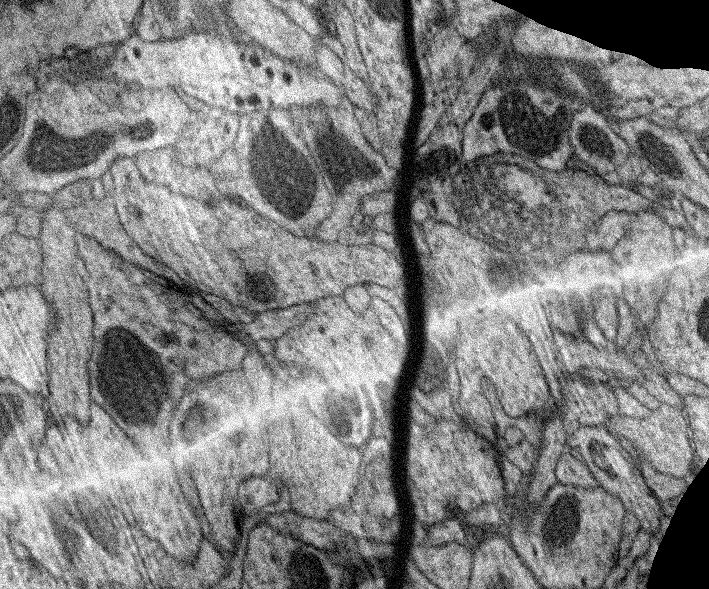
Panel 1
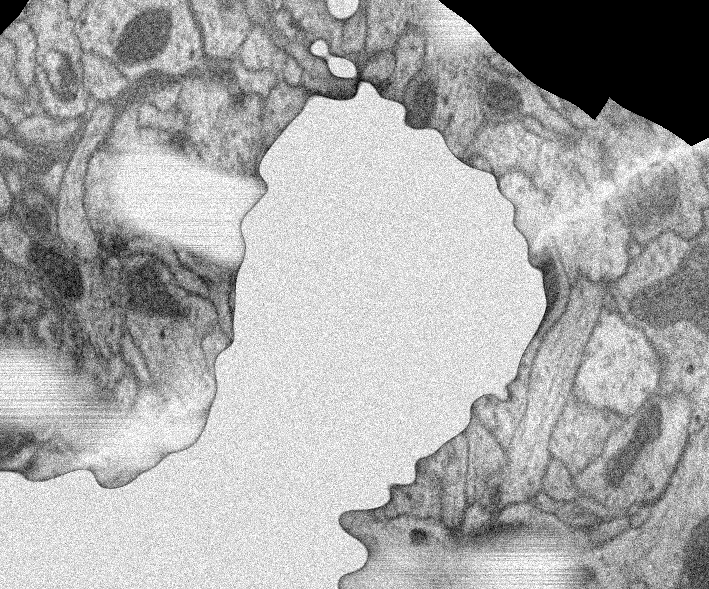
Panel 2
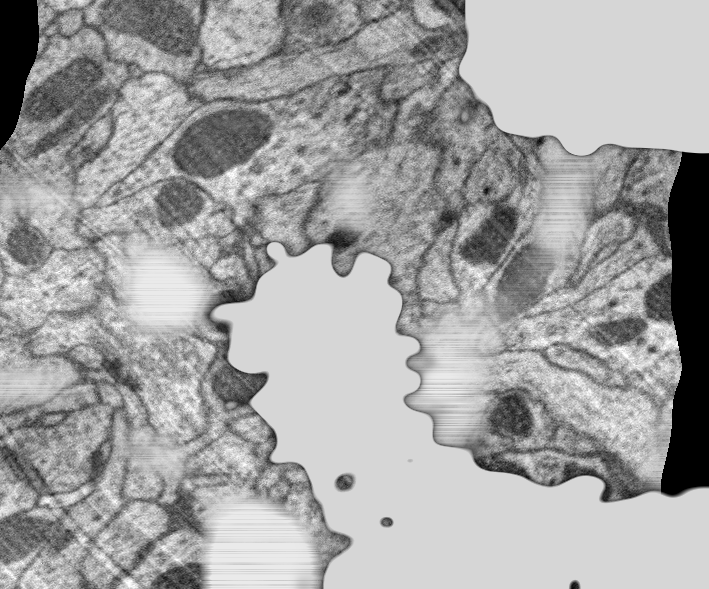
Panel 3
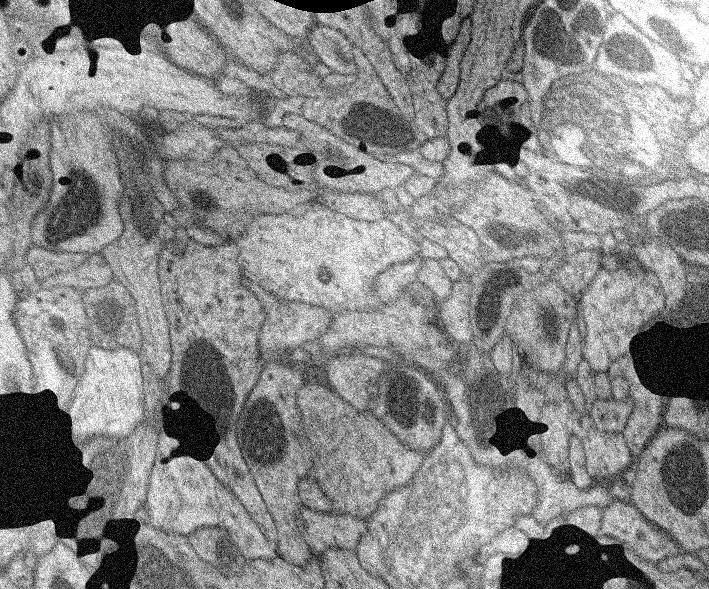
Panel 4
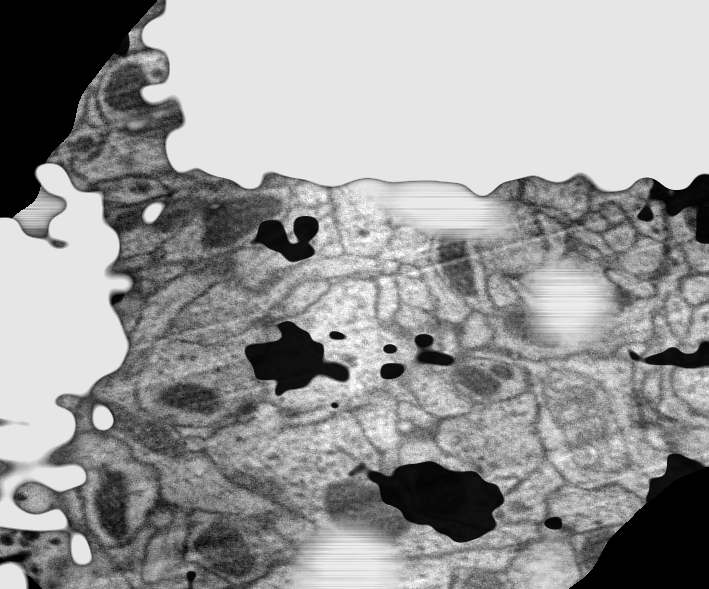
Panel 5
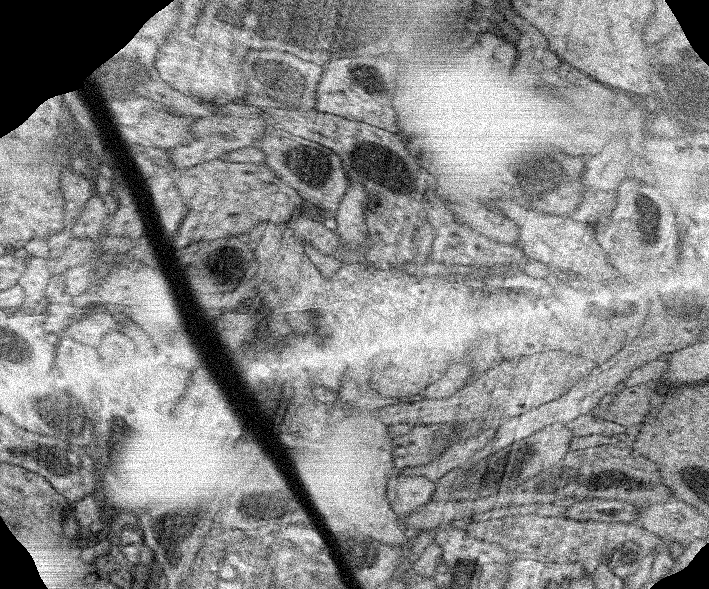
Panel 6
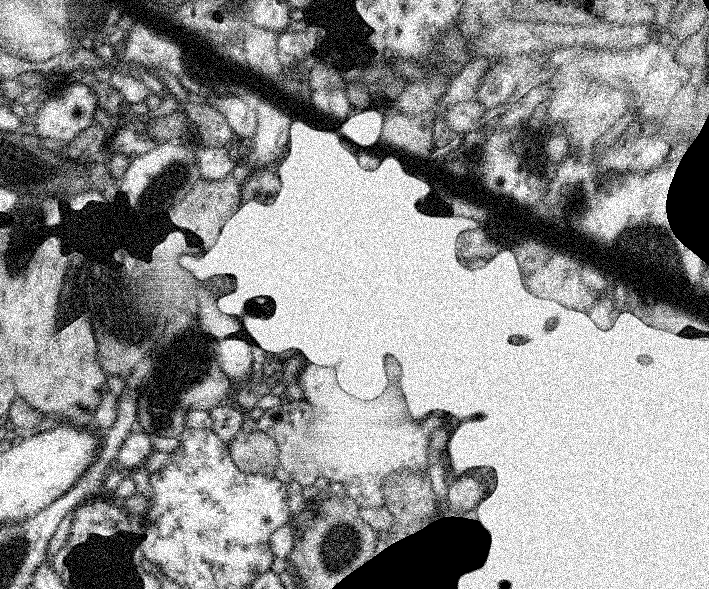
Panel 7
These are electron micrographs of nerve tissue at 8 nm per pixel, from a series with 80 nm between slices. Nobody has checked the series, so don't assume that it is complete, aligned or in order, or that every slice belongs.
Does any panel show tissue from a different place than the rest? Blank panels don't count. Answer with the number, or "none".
7

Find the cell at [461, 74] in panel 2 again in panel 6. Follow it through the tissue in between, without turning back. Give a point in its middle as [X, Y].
[141, 122]

